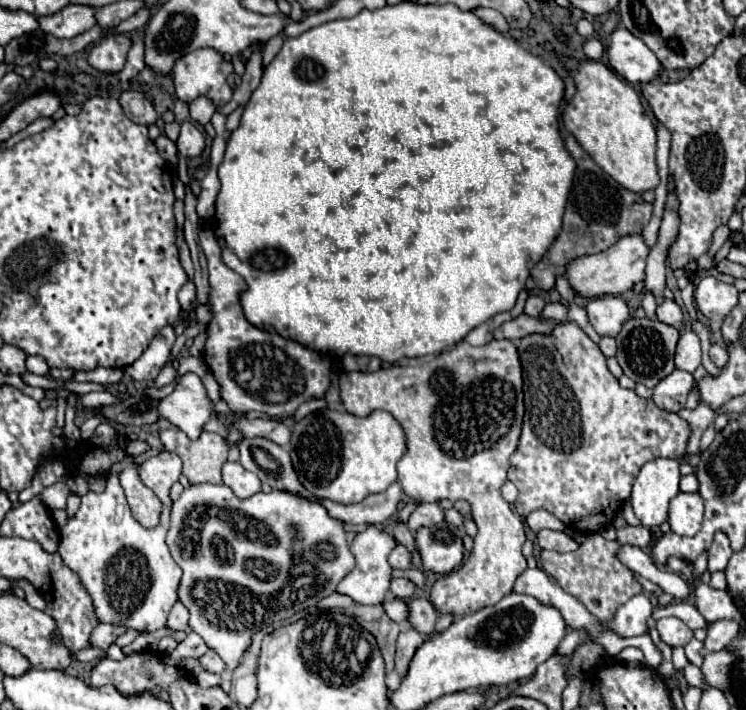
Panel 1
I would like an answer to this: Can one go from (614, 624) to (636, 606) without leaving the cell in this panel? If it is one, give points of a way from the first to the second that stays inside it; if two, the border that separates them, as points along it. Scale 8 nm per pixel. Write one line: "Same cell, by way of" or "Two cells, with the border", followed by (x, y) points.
Same cell, by way of (626, 611)

